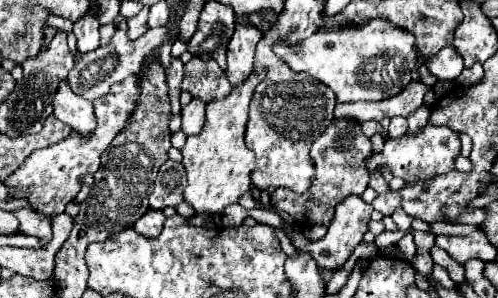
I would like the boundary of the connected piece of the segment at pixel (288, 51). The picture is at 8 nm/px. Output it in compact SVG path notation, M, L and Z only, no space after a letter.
M374 18L364 26L344 26L344 30L320 30L296 44L288 44L286 36L282 36L274 42L272 50L292 70L308 72L332 88L338 102L392 98L412 82L412 70L418 64L412 34L408 30L396 30L382 18Z

